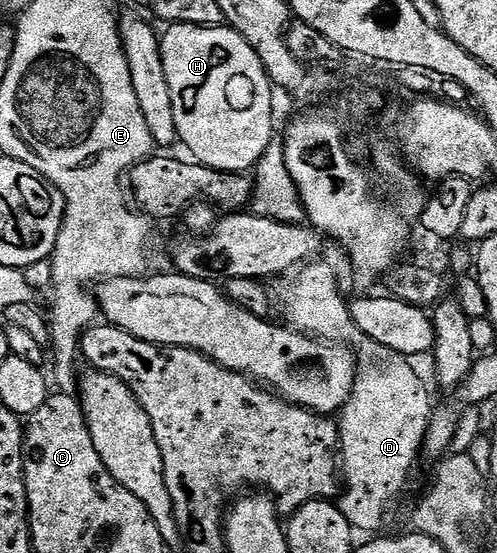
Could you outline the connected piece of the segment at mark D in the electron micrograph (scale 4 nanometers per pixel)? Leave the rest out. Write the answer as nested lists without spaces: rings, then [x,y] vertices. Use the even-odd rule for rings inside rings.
[[[307,263],[297,273],[298,289],[291,294],[290,300],[283,302],[281,319],[294,331],[302,332],[305,336],[313,336],[315,340],[349,346],[356,357],[354,389],[350,400],[342,407],[336,420],[340,445],[340,472],[344,477],[340,507],[344,518],[348,518],[348,522],[355,530],[359,533],[374,534],[377,533],[374,531],[385,522],[390,507],[398,500],[398,495],[405,490],[406,483],[410,480],[410,471],[413,470],[418,455],[420,457],[423,455],[432,411],[430,392],[407,357],[401,356],[396,350],[388,350],[380,346],[380,342],[372,342],[372,338],[368,338],[358,329],[356,322],[352,322],[347,297],[342,297],[342,292],[338,289],[333,266],[318,263]]]

